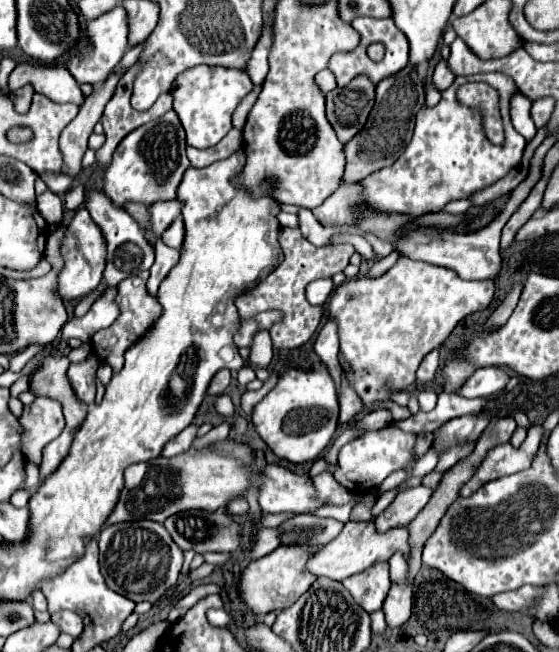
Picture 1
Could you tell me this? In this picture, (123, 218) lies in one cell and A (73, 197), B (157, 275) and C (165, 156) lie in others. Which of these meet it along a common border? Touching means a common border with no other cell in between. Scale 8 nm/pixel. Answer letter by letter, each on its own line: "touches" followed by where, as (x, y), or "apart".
A: touches (84, 196)
B: touches (154, 259)
C: touches (110, 199)

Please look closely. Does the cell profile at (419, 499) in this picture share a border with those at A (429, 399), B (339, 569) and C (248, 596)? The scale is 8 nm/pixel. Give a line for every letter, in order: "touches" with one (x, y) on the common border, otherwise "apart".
A: apart
B: touches (388, 530)
C: apart

